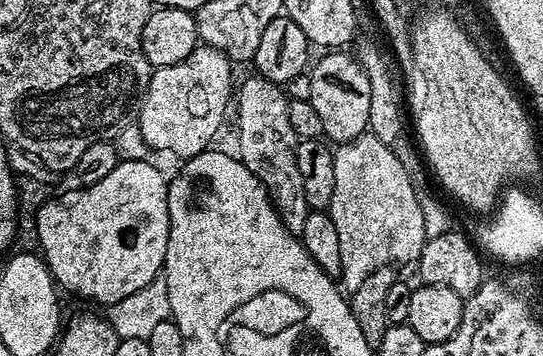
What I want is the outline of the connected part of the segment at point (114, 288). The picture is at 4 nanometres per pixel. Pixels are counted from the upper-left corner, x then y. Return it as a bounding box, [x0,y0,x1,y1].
[37,159,170,307]

